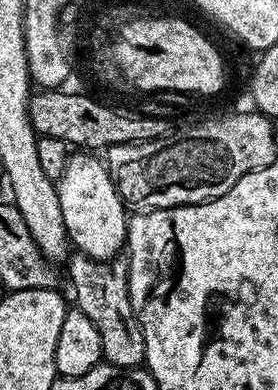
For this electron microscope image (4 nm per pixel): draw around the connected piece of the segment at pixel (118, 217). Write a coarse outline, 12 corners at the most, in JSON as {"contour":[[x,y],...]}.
{"contour":[[76,151],[58,177],[75,252],[110,261],[129,214],[107,164]]}

